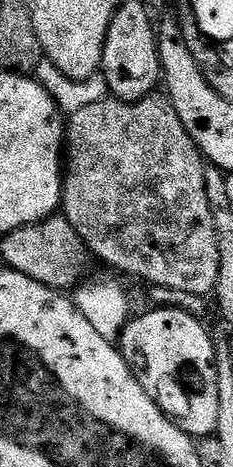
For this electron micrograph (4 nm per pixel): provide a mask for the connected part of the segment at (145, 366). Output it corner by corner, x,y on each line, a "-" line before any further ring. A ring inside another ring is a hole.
156,306
155,311
127,320
117,340
123,360
131,366
145,393
186,435
211,437
217,429
217,345
203,328
203,319
176,307

